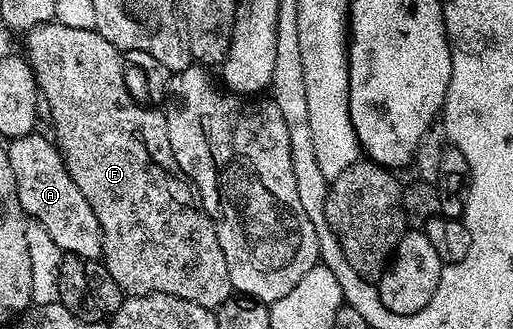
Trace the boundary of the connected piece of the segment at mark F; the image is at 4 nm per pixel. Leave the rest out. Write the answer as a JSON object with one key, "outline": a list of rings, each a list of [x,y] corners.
{"outline":[[[55,21],[43,23],[34,29],[30,29],[23,36],[24,51],[32,73],[36,79],[36,86],[39,87],[39,94],[42,96],[42,103],[48,106],[48,115],[52,118],[52,131],[54,142],[59,150],[60,156],[64,159],[66,169],[82,189],[82,197],[94,209],[94,217],[98,217],[100,236],[104,242],[102,262],[106,269],[110,269],[110,277],[118,281],[125,296],[146,295],[146,294],[170,294],[174,297],[185,298],[197,305],[218,309],[227,299],[233,298],[234,292],[230,281],[230,272],[226,269],[226,257],[222,257],[222,245],[218,245],[218,237],[214,233],[212,220],[204,212],[194,198],[193,188],[184,174],[184,170],[178,165],[174,157],[174,149],[170,149],[170,135],[166,129],[163,110],[153,109],[151,106],[137,103],[128,92],[128,86],[124,80],[124,60],[122,53],[106,37],[99,35],[95,29],[70,29],[70,25],[62,25]]]}

